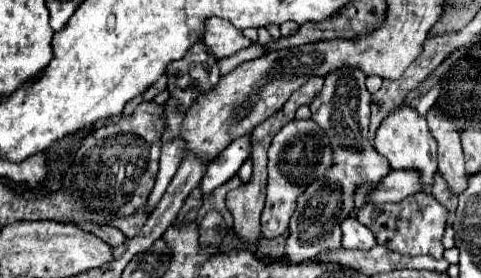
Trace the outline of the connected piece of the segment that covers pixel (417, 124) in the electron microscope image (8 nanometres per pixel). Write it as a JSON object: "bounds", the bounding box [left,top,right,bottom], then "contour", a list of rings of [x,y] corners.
{"bounds":[375,107,437,185],"contour":[[[397,107],[385,123],[377,129],[375,149],[383,155],[391,169],[413,169],[421,175],[423,185],[433,185],[437,173],[437,141],[429,133],[425,117],[421,117],[413,107]]]}

